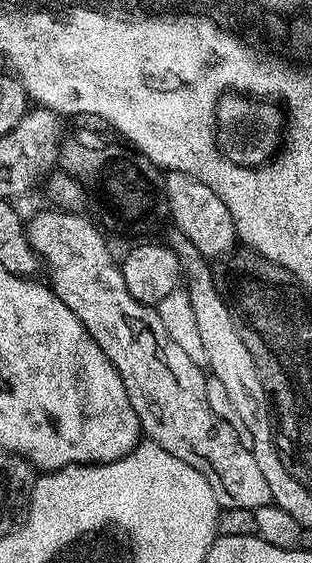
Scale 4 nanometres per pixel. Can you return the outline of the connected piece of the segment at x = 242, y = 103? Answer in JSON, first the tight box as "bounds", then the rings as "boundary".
{"bounds":[215,93,284,167],"boundary":[[[228,93],[215,106],[215,141],[219,144],[220,153],[229,161],[246,167],[257,167],[276,154],[284,123],[284,116],[274,102]]]}

